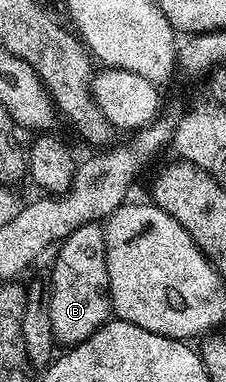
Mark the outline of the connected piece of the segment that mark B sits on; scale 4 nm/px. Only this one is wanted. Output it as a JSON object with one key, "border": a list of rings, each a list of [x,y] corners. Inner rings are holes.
{"border":[[[95,222],[72,230],[70,237],[57,245],[53,256],[54,269],[51,270],[50,276],[48,275],[50,305],[52,306],[52,330],[54,331],[55,341],[62,343],[63,340],[66,346],[73,346],[79,344],[82,340],[90,339],[90,335],[103,328],[112,316],[105,227],[101,223]]]}

